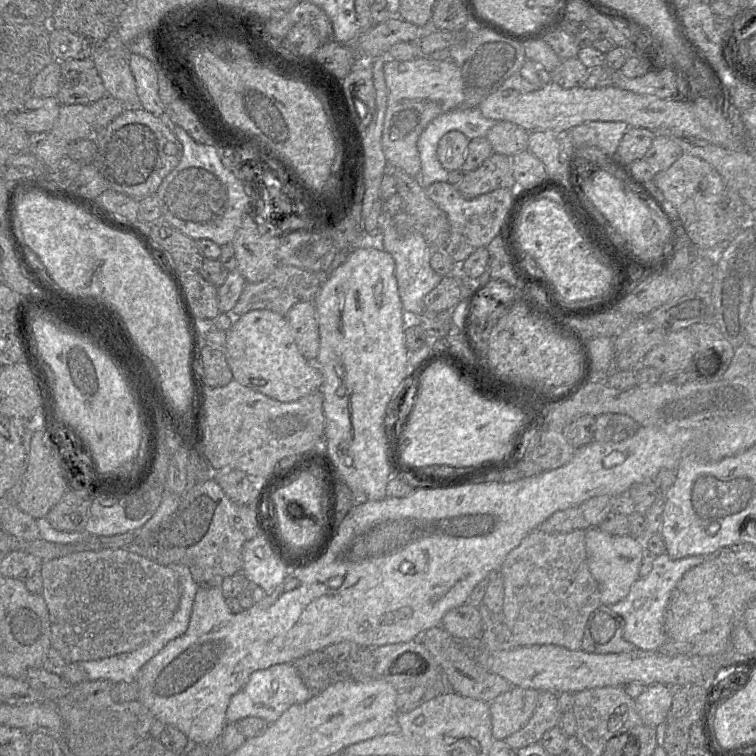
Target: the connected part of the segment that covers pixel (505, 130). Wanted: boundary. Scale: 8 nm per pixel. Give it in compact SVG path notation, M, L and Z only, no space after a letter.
M498 121L488 132L486 138L494 153L512 157L528 149L530 132L509 122Z

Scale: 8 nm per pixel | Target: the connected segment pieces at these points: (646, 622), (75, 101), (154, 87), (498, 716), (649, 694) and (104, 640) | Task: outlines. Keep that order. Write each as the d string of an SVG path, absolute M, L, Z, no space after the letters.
M667 553L657 555L653 567L645 577L639 577L630 588L628 595L615 604L608 605L625 621L623 638L637 649L657 651L665 641L664 614L672 590L684 573L700 565L707 556L695 555L673 560Z
M68 59L61 62L60 87L56 100L60 105L89 105L106 96L106 89L93 59Z
M131 53L128 64L135 80L140 106L156 116L163 116L165 108L159 99L158 66L150 60Z
M513 686L490 704L494 740L504 740L521 730L532 717L540 691Z
M653 683L635 699L636 710L644 724L657 727L666 722L670 710L673 689L661 683Z
M123 548L73 552L41 562L42 596L49 612L50 641L67 663L134 651L173 617L181 586L176 573Z

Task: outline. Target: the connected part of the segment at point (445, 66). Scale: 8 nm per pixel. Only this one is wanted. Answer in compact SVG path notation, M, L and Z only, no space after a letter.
M429 56L413 60L399 61L387 58L384 64L384 77L387 86L387 109L382 132L382 148L388 163L400 167L408 175L420 178L421 162L417 141L426 126L437 116L457 109L464 99L464 83L459 67L452 60L437 61Z

